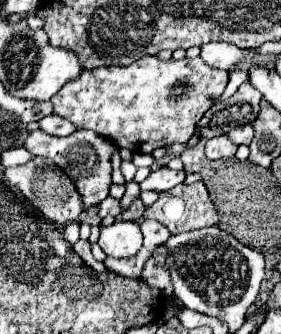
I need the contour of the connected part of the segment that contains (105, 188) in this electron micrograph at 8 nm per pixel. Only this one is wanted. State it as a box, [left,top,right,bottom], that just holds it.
[25,131,115,209]

